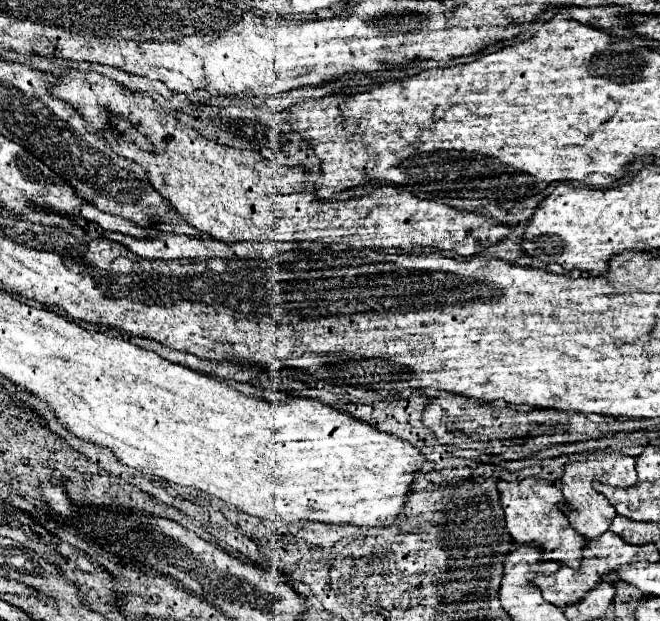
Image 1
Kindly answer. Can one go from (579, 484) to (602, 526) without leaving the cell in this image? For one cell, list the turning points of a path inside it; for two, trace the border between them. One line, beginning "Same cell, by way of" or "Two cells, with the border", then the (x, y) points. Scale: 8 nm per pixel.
Same cell, by way of (578, 499)

